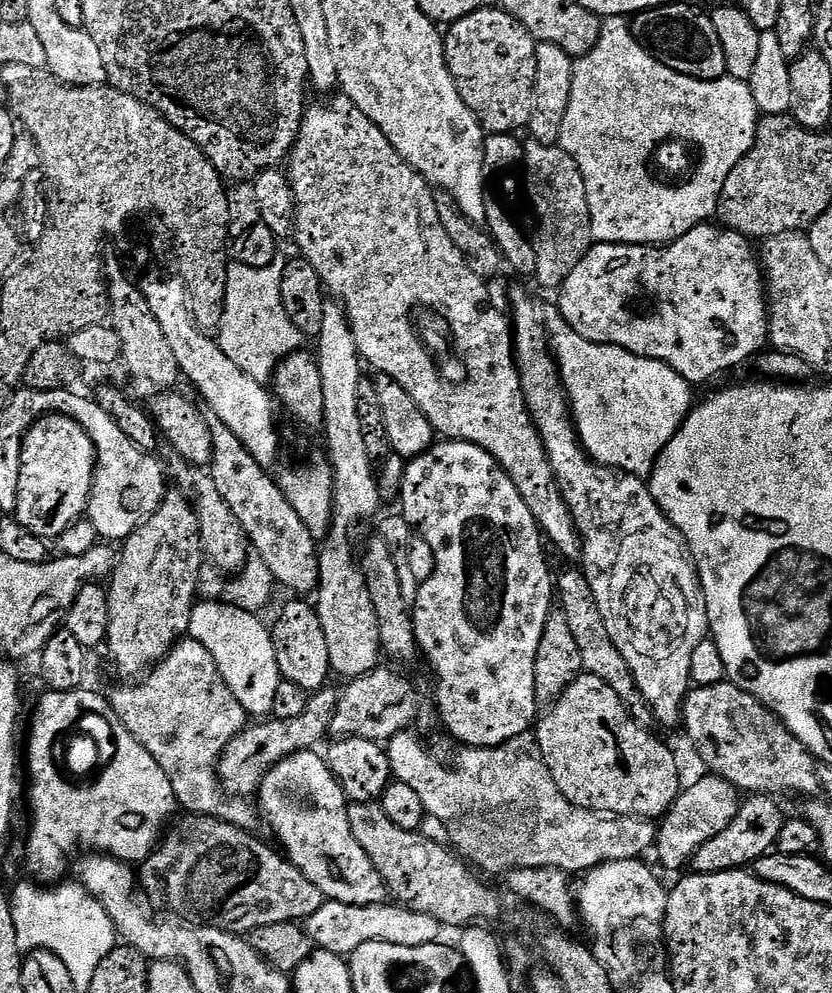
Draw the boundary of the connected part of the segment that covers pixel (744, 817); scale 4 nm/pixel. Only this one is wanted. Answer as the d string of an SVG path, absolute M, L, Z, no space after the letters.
M752 794L741 803L738 814L722 830L722 834L714 834L708 842L693 853L690 859L690 868L696 874L714 874L728 872L732 868L747 869L755 865L758 858L769 855L776 847L778 830L782 830L786 813L780 809L779 799L768 794Z

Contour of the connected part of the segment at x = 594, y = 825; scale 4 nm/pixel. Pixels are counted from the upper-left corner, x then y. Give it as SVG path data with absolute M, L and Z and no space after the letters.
M405 730L393 736L387 741L386 753L388 756L389 773L399 783L410 786L410 790L414 790L414 794L418 794L418 798L422 802L425 813L434 818L438 818L448 831L448 844L469 865L475 866L477 869L485 868L488 872L507 873L514 868L558 868L569 874L583 874L590 868L597 868L600 864L609 864L612 860L639 860L645 854L644 851L651 849L656 843L657 825L651 819L641 818L639 816L614 816L611 812L595 812L589 808L579 808L574 806L566 799L558 790L558 786L554 786L551 776L548 775L548 768L544 765L539 755L527 752L526 749L520 748L521 741L519 739L510 740L506 744L499 744L493 748L470 748L461 747L460 753L456 756L456 765L453 768L447 768L418 737L412 733L412 730Z

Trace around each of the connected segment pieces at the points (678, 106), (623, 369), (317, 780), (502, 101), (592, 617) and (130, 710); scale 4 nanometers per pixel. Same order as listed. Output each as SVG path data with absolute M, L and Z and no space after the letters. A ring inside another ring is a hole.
M609 16L607 19L601 23L600 26L600 33L598 34L598 40L595 42L594 46L586 55L577 59L575 63L572 65L572 81L570 82L570 98L569 98L569 105L566 107L565 117L561 120L561 130L560 136L558 141L558 147L562 149L566 154L570 154L570 158L574 160L576 165L578 166L578 170L580 171L582 182L584 183L584 190L586 194L586 206L588 207L588 230L592 233L592 238L595 243L598 244L647 244L649 246L663 246L665 244L672 244L678 238L682 238L682 234L690 234L690 230L694 230L700 224L705 222L711 221L713 217L716 216L716 206L719 203L720 199L720 191L722 190L722 186L726 182L726 178L730 174L730 170L734 170L734 166L738 166L738 162L742 162L742 158L745 156L749 150L752 149L754 144L754 138L756 137L756 125L758 123L758 113L756 110L756 103L754 102L754 96L752 94L751 88L748 87L747 83L742 80L733 80L731 76L724 75L721 80L695 80L694 78L690 78L686 74L678 74L674 70L670 70L665 64L662 62L658 62L655 58L649 54L643 46L636 41L634 38L634 34L632 33L629 21L622 16ZM668 141L677 141L683 142L685 145L693 144L694 147L700 151L700 161L696 160L694 167L691 169L690 175L687 177L689 178L685 184L674 184L678 182L668 182L672 184L663 184L660 180L655 180L654 177L648 173L648 164L650 168L650 161L653 159L654 153L657 148L661 144L665 144Z
M559 318L553 320L553 324L549 323L546 328L550 337L550 351L554 357L555 367L558 369L564 394L568 398L568 407L570 409L572 423L576 429L576 435L580 438L581 448L587 452L589 460L593 460L596 464L601 464L604 468L610 468L630 476L647 477L649 473L651 473L652 468L656 465L656 459L660 457L660 451L667 446L670 442L670 438L674 438L674 434L684 425L684 419L687 418L689 412L692 411L694 407L694 399L692 400L692 392L694 392L693 385L685 382L670 366L666 366L666 362L639 356L633 352L628 352L625 348L619 348L613 344L595 344L579 336L564 320Z
M316 750L295 752L284 760L278 761L260 779L258 795L260 804L258 812L266 823L272 827L274 835L280 839L279 847L283 855L292 861L311 884L329 900L337 900L343 904L382 904L386 900L386 885L378 870L370 862L366 850L358 846L352 836L348 821L348 804L340 783L332 776L324 762L323 755Z
M499 6L478 9L476 13L447 25L442 36L444 60L448 63L448 73L456 83L458 94L464 105L476 116L485 133L515 133L515 128L523 129L531 114L531 94L535 78L535 56L538 42L509 12Z
M576 570L576 572L564 572L561 576L557 575L554 580L554 596L558 601L558 608L560 604L559 615L566 621L567 625L570 626L570 634L574 634L574 643L578 646L578 654L582 654L583 671L589 676L600 678L602 682L606 682L606 686L610 686L610 690L614 690L614 694L618 694L620 701L622 701L625 708L632 713L637 721L647 721L650 716L649 706L640 696L640 692L636 688L630 666L626 666L626 660L622 658L622 654L618 654L614 642L610 642L610 634L606 634L604 623L602 622L602 614L594 602L592 591L590 590L588 580L585 578L583 571Z
M181 639L168 649L167 655L144 678L141 684L129 683L132 684L129 688L120 688L110 696L112 711L117 721L152 755L154 762L166 774L172 783L177 805L185 808L183 811L188 814L214 816L239 828L255 829L256 820L258 824L257 809L248 804L224 804L225 793L216 774L220 750L244 731L246 713L221 678L210 652L196 640Z

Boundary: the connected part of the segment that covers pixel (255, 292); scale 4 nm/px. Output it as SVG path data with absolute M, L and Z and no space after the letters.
M233 263L224 283L224 300L218 323L219 346L234 366L261 382L271 377L280 361L302 348L301 332L291 324L283 309L280 275L281 269L276 266L254 269Z

